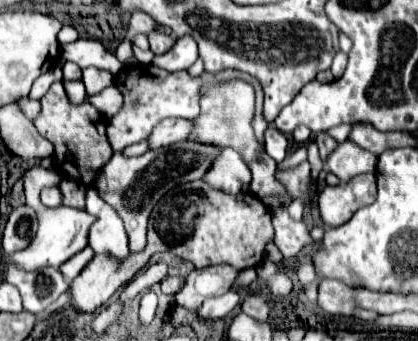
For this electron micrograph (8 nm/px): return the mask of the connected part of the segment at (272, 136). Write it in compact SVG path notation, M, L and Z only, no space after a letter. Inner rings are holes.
M277 128L265 130L265 148L267 148L267 154L275 162L281 162L287 156L287 146L289 146L289 142L287 142L283 132L279 132Z

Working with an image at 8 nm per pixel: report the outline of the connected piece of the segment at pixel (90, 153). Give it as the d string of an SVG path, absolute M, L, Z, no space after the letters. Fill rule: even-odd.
M55 82L39 102L41 102L41 112L37 114L37 120L33 120L33 124L41 136L45 136L49 142L53 142L55 164L59 166L60 171L67 173L64 176L75 178L83 184L93 184L97 178L97 172L107 164L113 154L106 136L107 120L102 120L102 115L89 102L85 102L81 106L73 106L67 100L67 94L65 94L61 82ZM67 161L73 162L75 167L72 167L73 169L61 167Z

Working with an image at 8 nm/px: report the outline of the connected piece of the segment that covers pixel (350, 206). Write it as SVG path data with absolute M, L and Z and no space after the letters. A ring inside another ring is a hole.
M375 174L355 176L347 184L325 186L319 194L319 210L321 220L327 228L335 228L345 224L359 208L373 204L377 198Z

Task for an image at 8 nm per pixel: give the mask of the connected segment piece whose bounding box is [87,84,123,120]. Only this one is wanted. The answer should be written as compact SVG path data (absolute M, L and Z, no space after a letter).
M113 84L113 86L107 86L103 92L99 92L97 96L89 96L87 100L89 100L103 116L107 116L107 120L109 120L109 118L113 118L113 116L121 110L121 100L123 100L123 96L121 96L119 88Z

